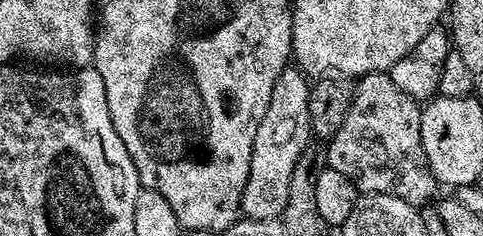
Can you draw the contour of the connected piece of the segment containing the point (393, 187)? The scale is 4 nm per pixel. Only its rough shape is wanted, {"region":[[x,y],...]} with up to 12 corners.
{"region":[[357,77],[327,165],[359,193],[425,205],[423,105]]}

